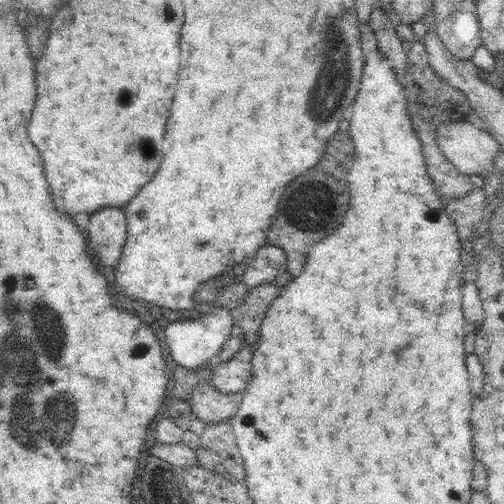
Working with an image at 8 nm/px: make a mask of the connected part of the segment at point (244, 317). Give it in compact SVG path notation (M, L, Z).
M265 282L259 284L255 288L249 288L245 300L237 306L241 320L239 326L243 330L245 342L251 348L257 348L259 344L259 332L261 332L261 322L265 318L265 312L269 310L269 306L273 304L273 300L281 294L281 288L275 286L275 282Z

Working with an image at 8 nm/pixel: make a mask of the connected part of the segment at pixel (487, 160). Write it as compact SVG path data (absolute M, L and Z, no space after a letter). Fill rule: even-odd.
M455 122L441 124L435 134L437 148L459 174L485 178L485 174L495 172L493 160L501 154L501 146L485 128L477 128L469 122Z

